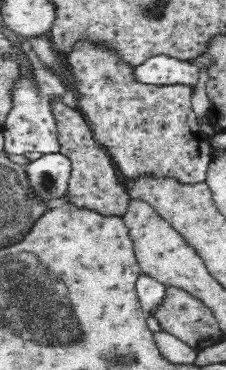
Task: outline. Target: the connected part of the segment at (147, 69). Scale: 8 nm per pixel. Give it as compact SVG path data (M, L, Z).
M155 55L137 68L139 81L155 86L178 85L192 90L199 84L201 69L191 59L171 55Z

